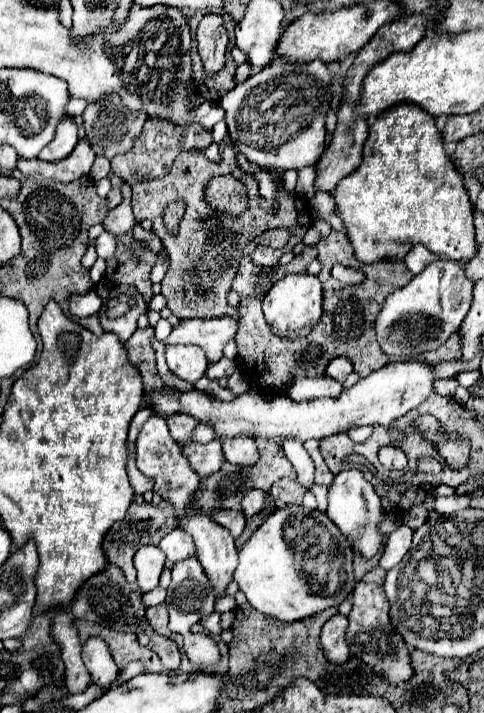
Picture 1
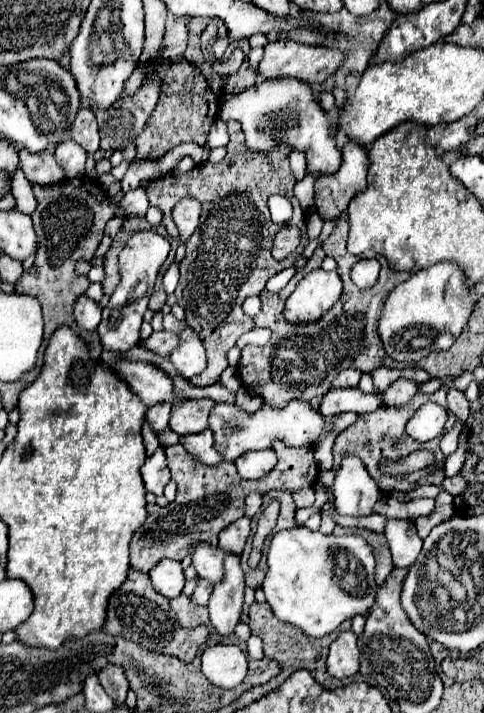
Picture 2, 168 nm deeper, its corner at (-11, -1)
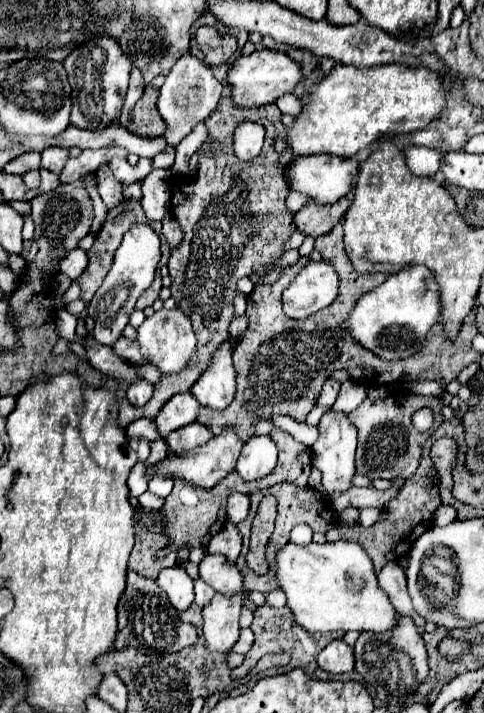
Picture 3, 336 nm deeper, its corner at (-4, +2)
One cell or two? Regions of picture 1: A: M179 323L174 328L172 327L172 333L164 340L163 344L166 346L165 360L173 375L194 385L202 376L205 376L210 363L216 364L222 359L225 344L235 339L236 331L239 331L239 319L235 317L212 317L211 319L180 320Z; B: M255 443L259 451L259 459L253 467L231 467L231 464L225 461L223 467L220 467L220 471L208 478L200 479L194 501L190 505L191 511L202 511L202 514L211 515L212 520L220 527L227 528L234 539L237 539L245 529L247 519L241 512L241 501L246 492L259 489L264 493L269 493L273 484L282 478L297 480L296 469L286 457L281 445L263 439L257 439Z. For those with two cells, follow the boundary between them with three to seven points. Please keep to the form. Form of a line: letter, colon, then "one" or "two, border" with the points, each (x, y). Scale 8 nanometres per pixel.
A: two, border (166, 346), (168, 344), (195, 344), (203, 350), (209, 363)
B: two, border (240, 510), (217, 509), (212, 515)

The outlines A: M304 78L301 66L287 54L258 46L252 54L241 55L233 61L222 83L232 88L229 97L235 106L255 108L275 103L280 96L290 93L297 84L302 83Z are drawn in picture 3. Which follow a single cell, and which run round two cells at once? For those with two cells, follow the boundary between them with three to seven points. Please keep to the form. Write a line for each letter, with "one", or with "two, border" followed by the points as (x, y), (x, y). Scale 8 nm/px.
A: one

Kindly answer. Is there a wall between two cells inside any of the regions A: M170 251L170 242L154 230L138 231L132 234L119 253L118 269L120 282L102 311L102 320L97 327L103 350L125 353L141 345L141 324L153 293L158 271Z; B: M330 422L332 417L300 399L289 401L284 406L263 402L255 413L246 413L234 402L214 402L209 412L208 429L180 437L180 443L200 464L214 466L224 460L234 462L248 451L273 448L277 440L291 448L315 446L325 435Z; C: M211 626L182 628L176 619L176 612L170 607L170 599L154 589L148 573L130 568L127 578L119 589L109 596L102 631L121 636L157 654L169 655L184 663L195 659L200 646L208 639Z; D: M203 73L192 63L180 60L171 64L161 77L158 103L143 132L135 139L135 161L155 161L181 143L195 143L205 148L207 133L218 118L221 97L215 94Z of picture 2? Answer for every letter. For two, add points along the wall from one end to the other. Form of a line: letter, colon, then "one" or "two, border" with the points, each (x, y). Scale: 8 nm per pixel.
A: one
B: two, border (208, 427), (212, 433), (215, 447), (224, 459)
C: one
D: one

